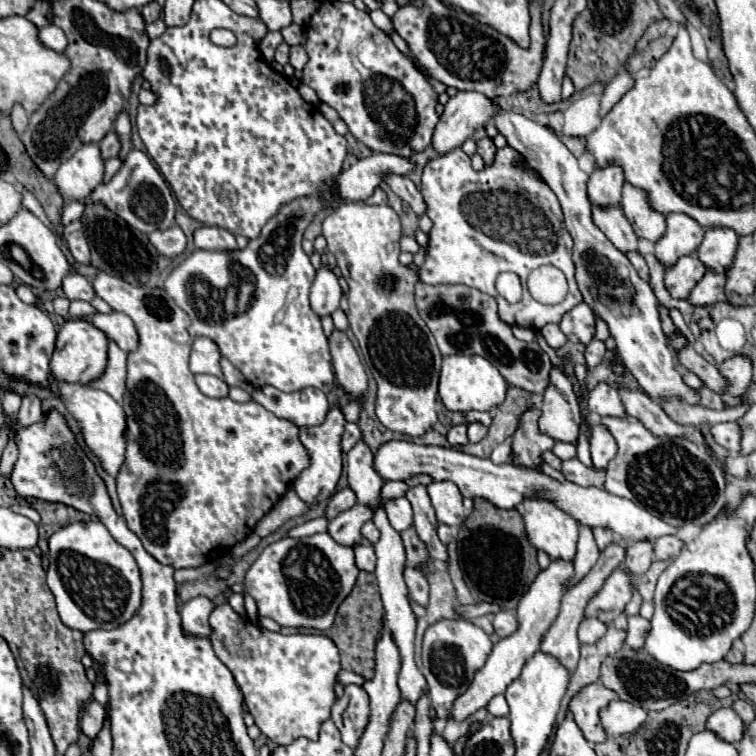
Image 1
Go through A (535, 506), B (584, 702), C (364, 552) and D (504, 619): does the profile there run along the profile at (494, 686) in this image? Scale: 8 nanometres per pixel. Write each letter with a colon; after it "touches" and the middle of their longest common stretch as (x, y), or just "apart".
A: touches (562, 558)
B: apart
C: apart
D: touches (515, 629)

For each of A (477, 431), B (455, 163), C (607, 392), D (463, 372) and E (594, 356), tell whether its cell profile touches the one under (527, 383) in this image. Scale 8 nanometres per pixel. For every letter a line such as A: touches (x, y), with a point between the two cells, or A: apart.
A: apart
B: touches (475, 288)
C: apart
D: touches (483, 358)
E: apart

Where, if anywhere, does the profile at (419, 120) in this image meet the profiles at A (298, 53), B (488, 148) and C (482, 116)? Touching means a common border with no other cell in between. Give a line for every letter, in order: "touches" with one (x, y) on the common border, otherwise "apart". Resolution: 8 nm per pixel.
A: touches (307, 56)
B: apart
C: touches (434, 128)

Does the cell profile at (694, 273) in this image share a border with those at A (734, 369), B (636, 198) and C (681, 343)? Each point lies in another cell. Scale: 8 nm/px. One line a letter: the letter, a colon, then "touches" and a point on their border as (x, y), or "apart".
A: apart
B: apart
C: apart

